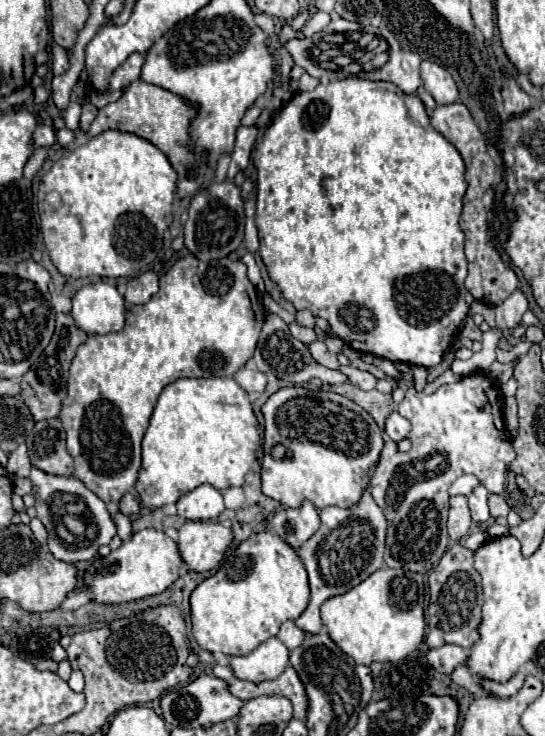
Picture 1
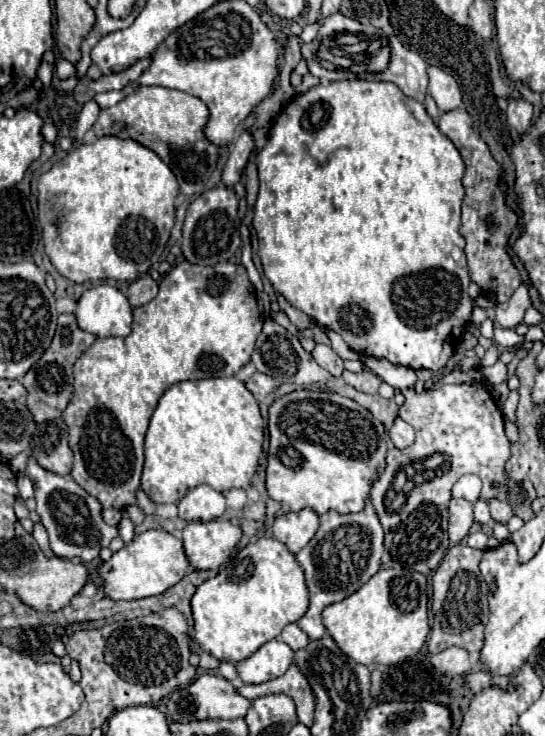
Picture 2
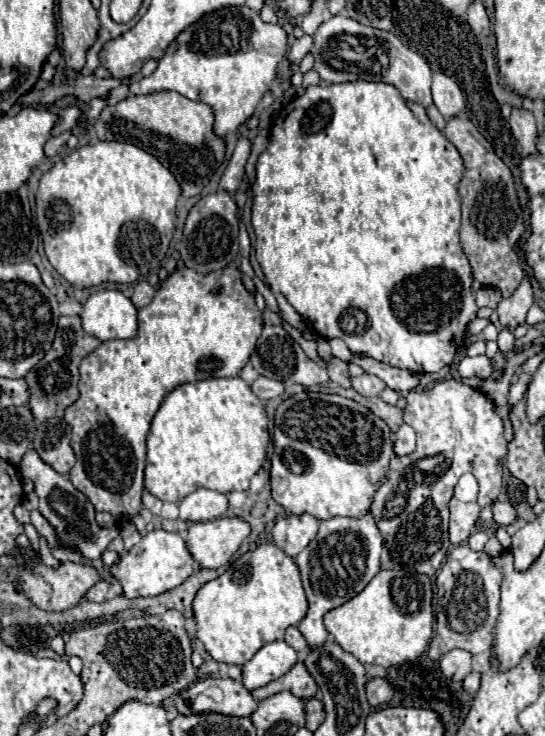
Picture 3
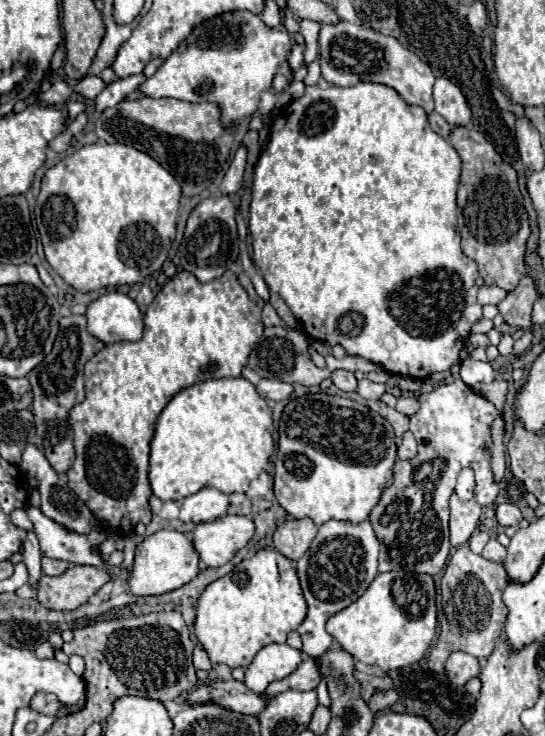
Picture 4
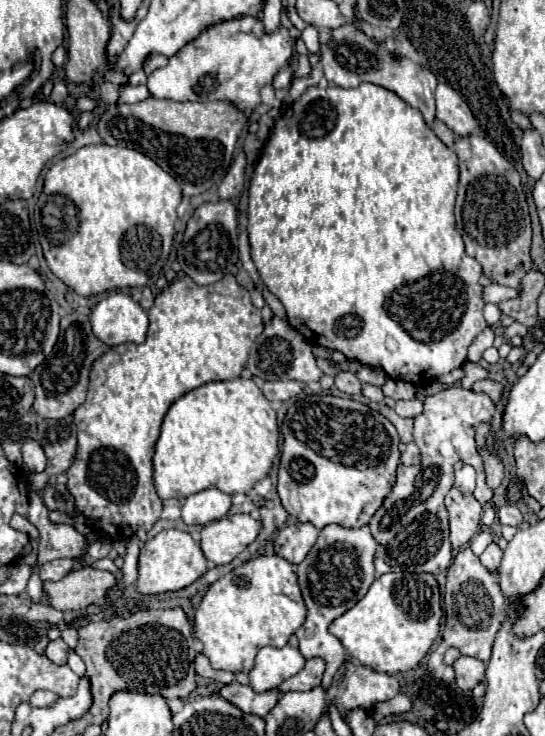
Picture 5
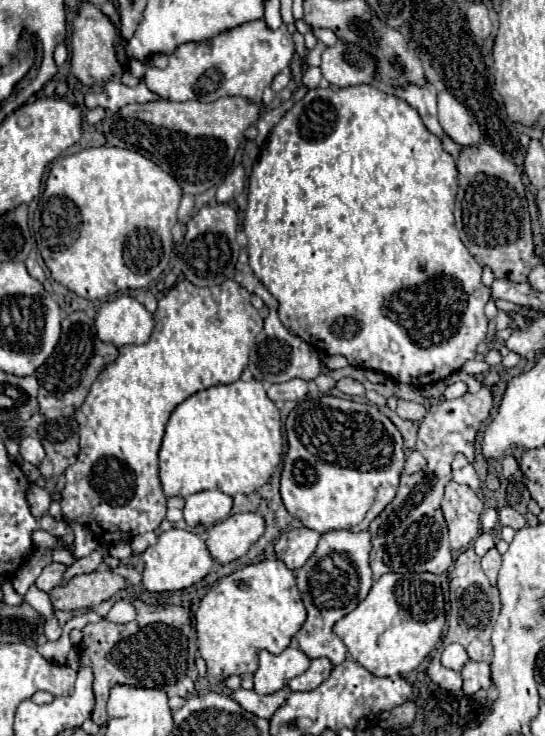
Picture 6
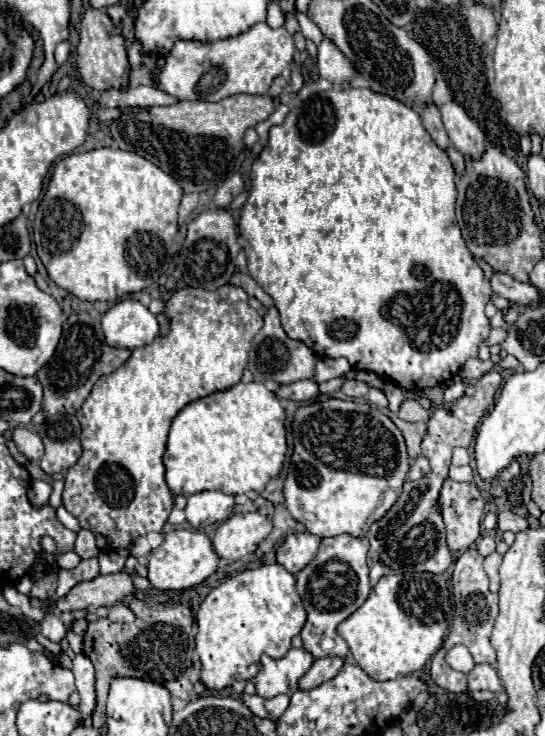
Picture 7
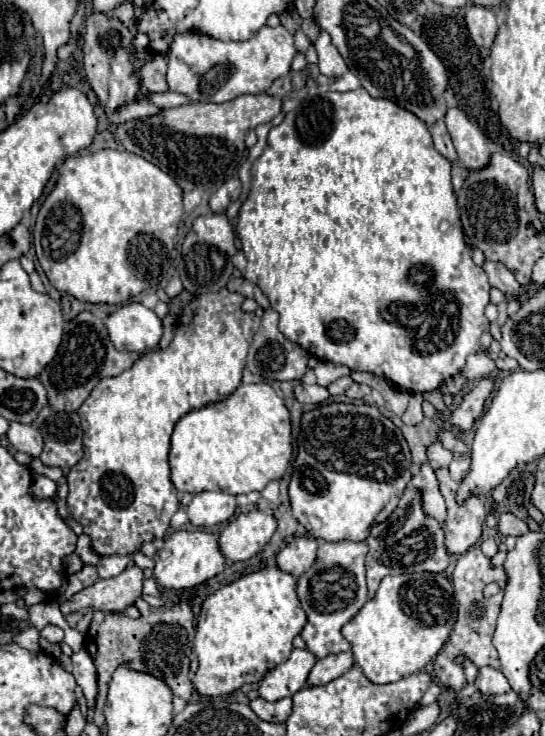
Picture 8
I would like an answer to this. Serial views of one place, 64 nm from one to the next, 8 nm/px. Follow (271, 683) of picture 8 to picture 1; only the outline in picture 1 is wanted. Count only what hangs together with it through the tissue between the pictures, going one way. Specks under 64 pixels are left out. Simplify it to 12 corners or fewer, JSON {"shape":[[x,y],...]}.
{"shape":[[268,638],[230,656],[240,680],[274,680],[288,666],[288,648]]}

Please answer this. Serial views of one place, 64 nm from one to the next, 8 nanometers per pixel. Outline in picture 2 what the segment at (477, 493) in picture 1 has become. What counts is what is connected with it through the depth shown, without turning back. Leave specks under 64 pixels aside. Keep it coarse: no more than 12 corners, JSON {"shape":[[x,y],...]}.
{"shape":[[486,500],[474,502],[474,520],[488,524],[492,520]]}

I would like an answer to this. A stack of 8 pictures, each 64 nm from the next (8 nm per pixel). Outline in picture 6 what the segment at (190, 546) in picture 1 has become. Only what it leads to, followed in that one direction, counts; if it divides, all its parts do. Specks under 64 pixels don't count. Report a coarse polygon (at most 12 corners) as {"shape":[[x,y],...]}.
{"shape":[[232,514],[208,530],[206,548],[228,564],[264,534],[258,514]]}

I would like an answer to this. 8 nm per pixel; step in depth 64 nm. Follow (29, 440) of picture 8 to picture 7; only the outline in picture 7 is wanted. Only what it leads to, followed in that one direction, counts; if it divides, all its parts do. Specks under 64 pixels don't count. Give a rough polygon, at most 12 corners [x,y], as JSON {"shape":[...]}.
{"shape":[[14,428],[14,444],[30,462],[40,462],[44,444],[36,432]]}

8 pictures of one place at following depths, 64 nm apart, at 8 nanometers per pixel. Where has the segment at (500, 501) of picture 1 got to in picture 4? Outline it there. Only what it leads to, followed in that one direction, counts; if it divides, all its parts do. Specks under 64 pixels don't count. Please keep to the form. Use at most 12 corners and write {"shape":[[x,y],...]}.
{"shape":[[506,502],[496,506],[500,526],[514,526],[522,520],[518,506]]}

